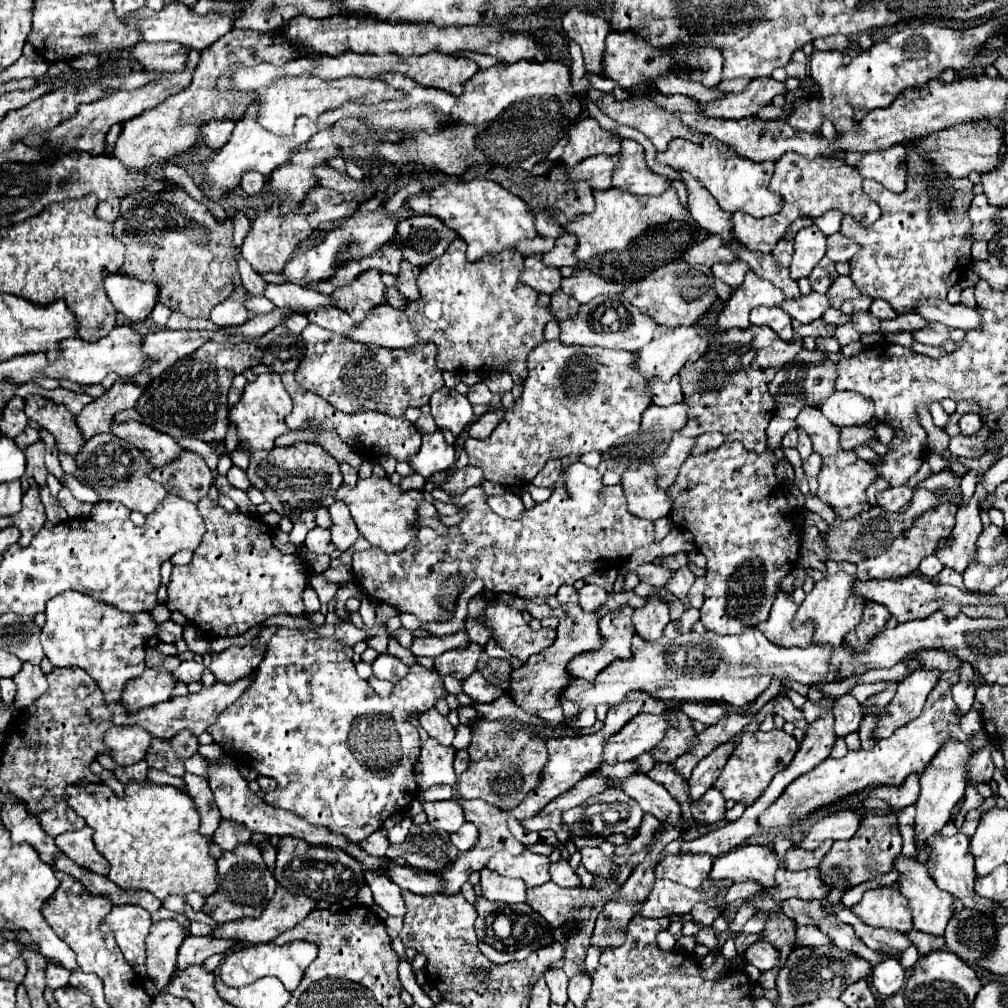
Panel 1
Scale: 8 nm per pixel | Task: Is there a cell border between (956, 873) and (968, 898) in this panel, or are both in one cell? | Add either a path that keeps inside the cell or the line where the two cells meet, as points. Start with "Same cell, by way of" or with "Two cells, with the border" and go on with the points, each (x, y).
Same cell, by way of (962, 887)

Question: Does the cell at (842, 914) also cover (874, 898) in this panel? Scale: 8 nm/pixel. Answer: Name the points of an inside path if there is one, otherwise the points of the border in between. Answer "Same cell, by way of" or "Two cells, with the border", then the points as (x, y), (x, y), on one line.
Two cells, with the border (851, 909), (853, 913), (860, 916), (861, 921), (865, 925), (874, 928), (894, 929), (902, 934), (908, 934)

